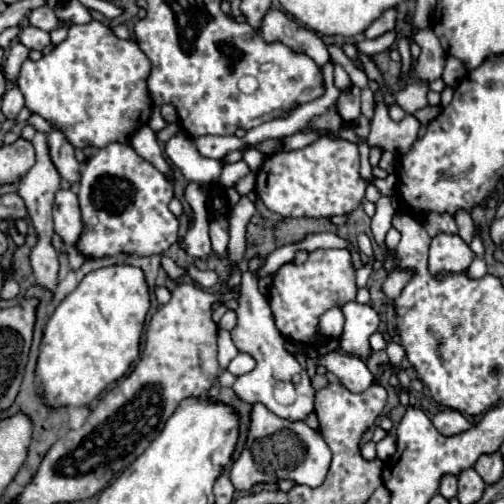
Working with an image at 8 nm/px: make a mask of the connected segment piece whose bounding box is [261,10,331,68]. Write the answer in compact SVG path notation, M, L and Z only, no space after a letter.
M271 10L261 26L261 38L271 44L271 42L281 42L289 46L293 52L307 54L309 58L315 60L315 64L321 68L331 60L325 42L311 30L301 28L295 20L287 18L285 12L281 10Z

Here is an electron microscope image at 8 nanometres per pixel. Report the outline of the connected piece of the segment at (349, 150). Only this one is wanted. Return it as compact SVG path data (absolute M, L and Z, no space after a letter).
M317 138L301 150L277 152L267 156L261 172L257 172L255 194L271 210L281 216L329 218L333 214L353 212L365 198L367 184L359 176L359 148L347 140Z

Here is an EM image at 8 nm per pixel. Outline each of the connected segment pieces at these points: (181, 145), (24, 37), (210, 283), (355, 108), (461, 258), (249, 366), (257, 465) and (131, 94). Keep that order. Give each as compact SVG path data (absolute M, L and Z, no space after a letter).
M179 130L179 134L167 142L165 154L173 162L173 166L177 166L183 172L183 176L189 182L197 182L203 188L215 184L221 176L223 164L219 160L201 156L191 136L185 130Z
M25 26L25 28L19 32L19 42L21 42L23 46L27 46L29 50L43 50L47 44L51 44L49 32L39 30L39 28L35 28L35 26Z
M191 266L187 269L187 274L193 278L197 284L201 284L202 288L211 288L219 281L217 274L212 272L201 272L196 266Z
M351 86L351 88L341 92L337 110L341 112L343 120L353 122L361 114L361 100L359 100L359 96L361 96L361 90L357 86Z
M437 234L429 248L429 268L435 276L445 272L461 272L475 258L473 250L459 234Z
M237 354L233 360L231 360L231 364L229 364L229 368L227 368L231 374L235 374L235 376L241 376L241 374L245 374L245 372L251 372L253 370L253 358L249 356L249 354Z
M253 404L251 424L245 446L239 458L233 462L229 478L237 490L251 490L255 484L269 482L277 484L279 480L293 480L297 484L309 484L311 488L319 486L325 480L325 474L331 464L331 452L321 434L309 428L303 420L285 420L273 414L265 404Z
M87 22L87 24L75 24L69 28L69 38L61 44L57 44L47 56L41 60L25 60L21 66L19 76L19 90L25 96L25 106L33 112L43 116L47 122L51 122L55 128L59 128L67 142L73 148L85 148L95 146L103 148L111 142L129 142L131 134L147 124L151 116L151 96L147 90L147 76L151 72L151 62L139 48L135 40L121 40L115 38L113 30L101 22Z

